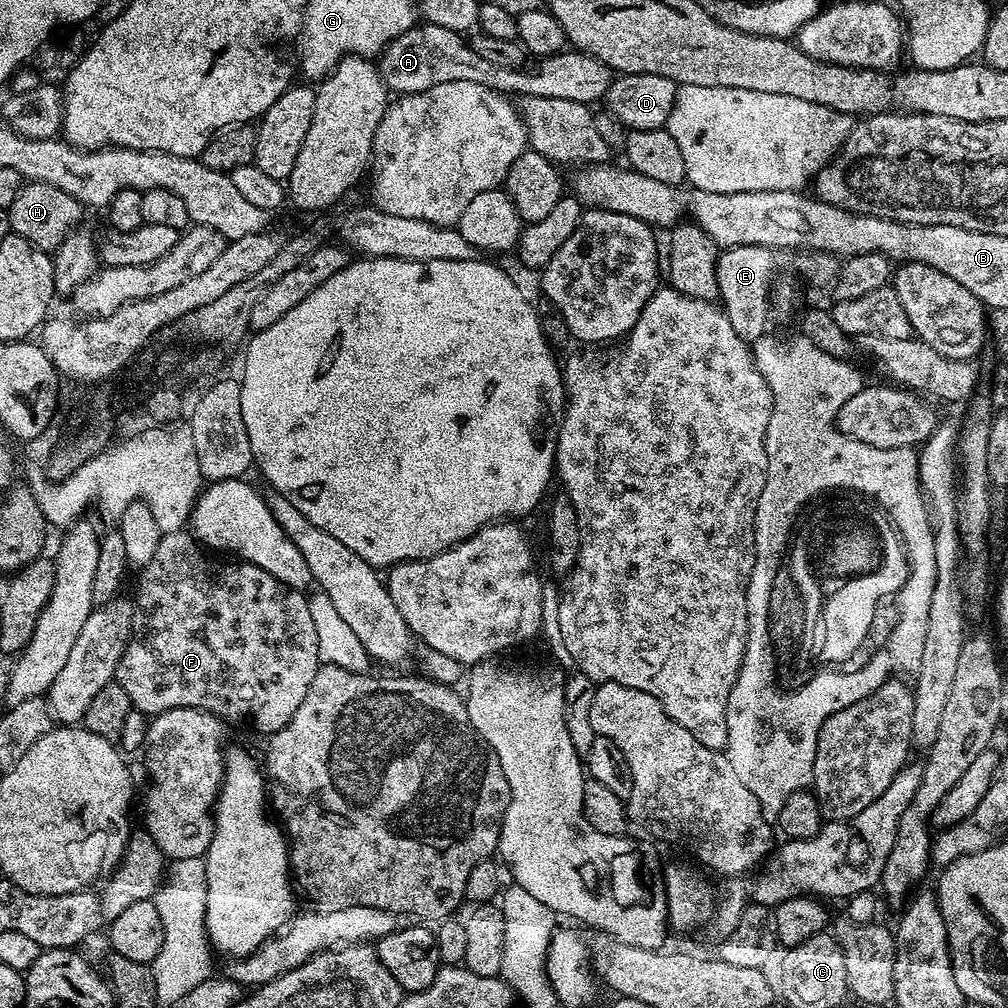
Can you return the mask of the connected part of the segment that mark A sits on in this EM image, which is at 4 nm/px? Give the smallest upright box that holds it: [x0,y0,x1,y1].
[378,22,614,106]

